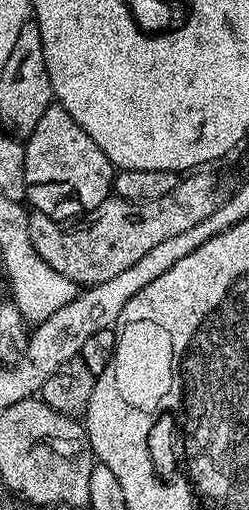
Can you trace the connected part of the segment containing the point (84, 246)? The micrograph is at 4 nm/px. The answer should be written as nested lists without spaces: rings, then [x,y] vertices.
[[[195,171],[184,176],[177,183],[177,187],[173,187],[169,195],[161,195],[161,199],[136,203],[112,195],[95,209],[86,210],[80,221],[54,221],[56,218],[52,214],[32,212],[27,218],[27,234],[33,251],[37,251],[37,255],[41,255],[41,259],[45,259],[49,267],[53,267],[53,271],[73,279],[75,285],[90,287],[105,283],[107,279],[113,279],[116,275],[121,275],[121,271],[133,267],[133,263],[153,251],[157,243],[173,239],[173,235],[181,235],[181,231],[189,231],[189,227],[196,226],[203,219],[209,219],[209,215],[217,211],[225,200],[225,192],[223,193],[222,183],[215,181],[214,175],[207,172],[211,171]]]

